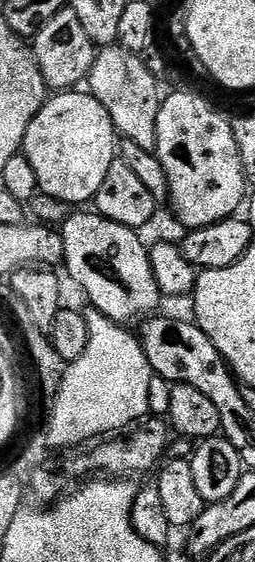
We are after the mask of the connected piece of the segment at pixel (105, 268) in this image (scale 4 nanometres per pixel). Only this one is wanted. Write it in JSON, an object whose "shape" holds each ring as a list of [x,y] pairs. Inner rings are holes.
{"shape":[[[74,211],[61,222],[60,232],[64,243],[62,261],[70,272],[70,277],[86,292],[89,304],[99,309],[104,316],[119,323],[141,322],[151,316],[161,306],[163,293],[158,289],[156,275],[153,274],[150,262],[150,249],[141,241],[135,230],[124,227],[120,223],[112,223],[112,219],[101,217],[97,211]]]}

